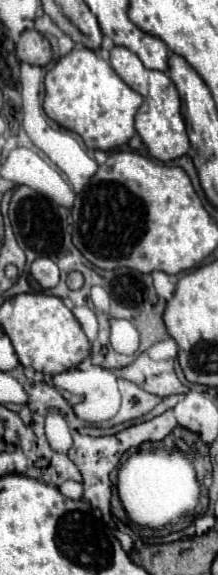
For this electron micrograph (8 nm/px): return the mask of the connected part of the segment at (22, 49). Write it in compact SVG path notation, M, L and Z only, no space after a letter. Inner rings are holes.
M25 30L21 40L17 42L17 58L19 62L27 62L33 66L45 66L51 60L49 40L37 30Z

